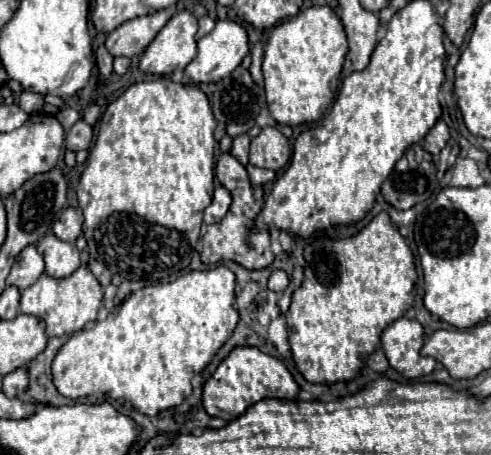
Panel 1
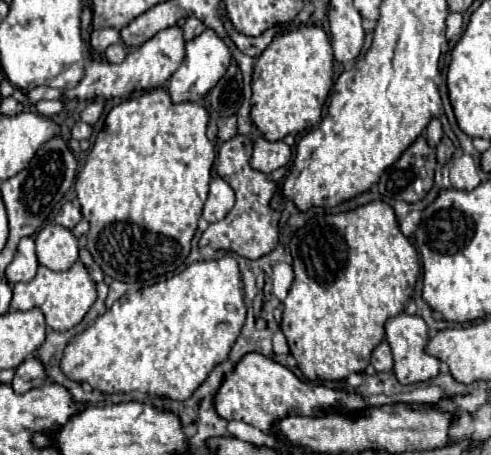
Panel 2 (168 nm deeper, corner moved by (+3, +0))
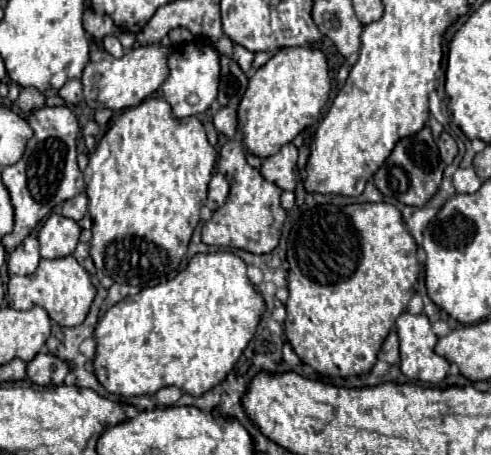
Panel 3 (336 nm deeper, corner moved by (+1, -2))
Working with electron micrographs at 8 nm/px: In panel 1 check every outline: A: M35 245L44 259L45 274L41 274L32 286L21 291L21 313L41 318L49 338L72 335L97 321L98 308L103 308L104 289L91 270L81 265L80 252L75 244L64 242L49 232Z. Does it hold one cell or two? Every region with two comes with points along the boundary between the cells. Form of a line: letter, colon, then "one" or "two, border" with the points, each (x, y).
A: two, border (81, 265), (66, 277), (51, 277), (45, 273)

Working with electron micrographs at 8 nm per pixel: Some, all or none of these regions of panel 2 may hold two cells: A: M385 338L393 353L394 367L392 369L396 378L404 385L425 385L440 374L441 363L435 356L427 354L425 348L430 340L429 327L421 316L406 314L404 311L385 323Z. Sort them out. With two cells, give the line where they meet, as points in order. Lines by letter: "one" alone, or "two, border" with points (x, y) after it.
A: one

